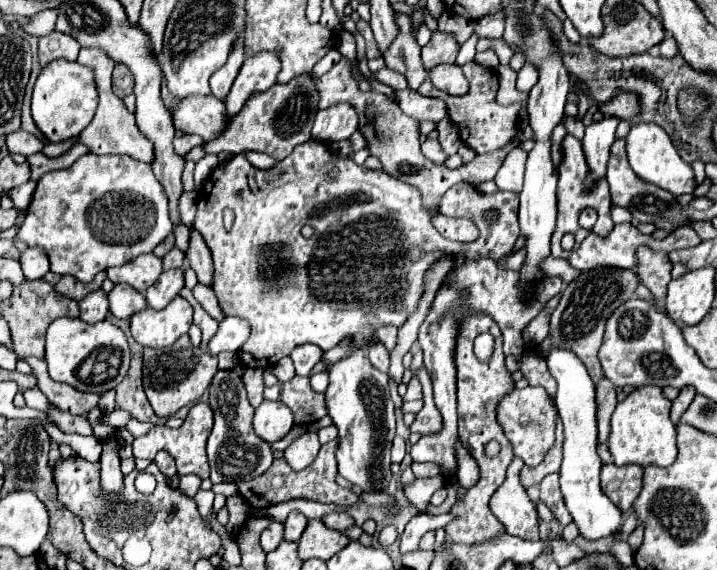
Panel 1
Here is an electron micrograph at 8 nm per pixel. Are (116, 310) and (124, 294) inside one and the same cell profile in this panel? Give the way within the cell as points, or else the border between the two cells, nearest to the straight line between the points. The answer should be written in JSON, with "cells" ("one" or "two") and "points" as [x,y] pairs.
{"cells":"one","points":[[123,302]]}

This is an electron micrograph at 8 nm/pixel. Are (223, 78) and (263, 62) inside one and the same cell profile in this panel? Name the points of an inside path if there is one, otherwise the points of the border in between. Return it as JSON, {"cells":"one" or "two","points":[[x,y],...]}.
{"cells":"two","points":[[224,101],[229,95],[246,57]]}

